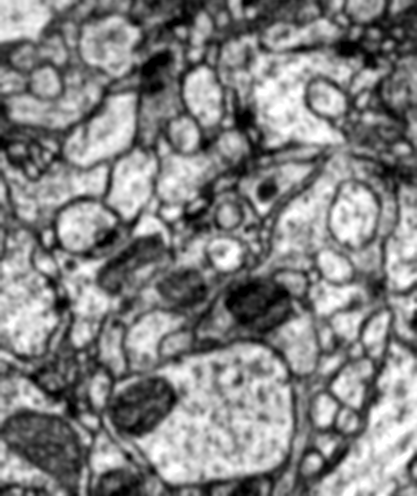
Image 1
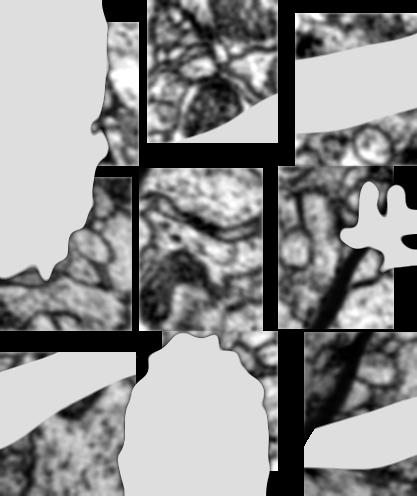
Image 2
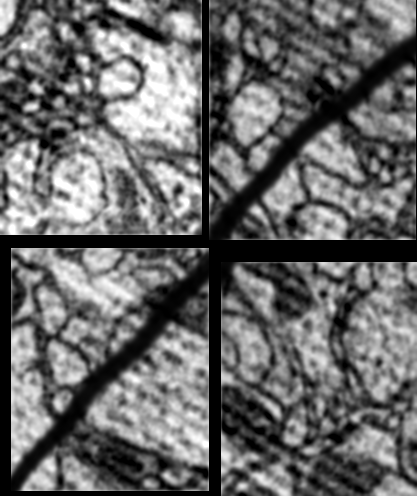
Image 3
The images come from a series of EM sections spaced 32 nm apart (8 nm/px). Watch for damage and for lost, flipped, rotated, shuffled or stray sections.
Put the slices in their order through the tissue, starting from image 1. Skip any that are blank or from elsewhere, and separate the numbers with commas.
1, 2, 3

